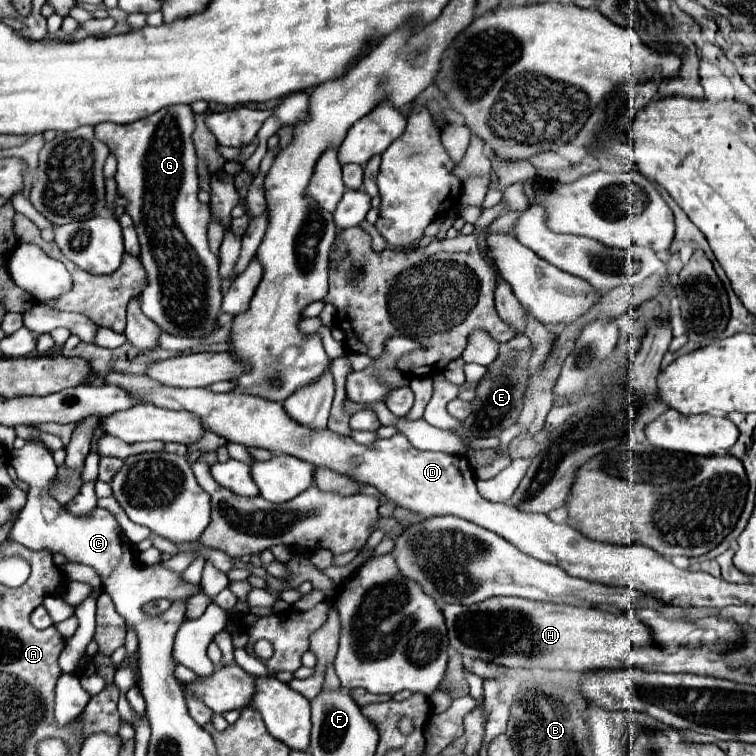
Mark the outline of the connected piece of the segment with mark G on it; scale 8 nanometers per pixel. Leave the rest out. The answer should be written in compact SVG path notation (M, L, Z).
M180 104L180 106L166 106L164 110L158 110L156 114L136 120L132 124L124 124L124 126L116 126L114 123L102 123L94 126L94 134L96 138L100 138L108 148L110 154L116 156L118 160L118 174L116 174L116 184L118 184L118 196L124 196L128 200L126 212L132 216L134 220L134 228L138 232L138 240L140 240L140 260L146 268L148 274L148 286L142 290L140 298L140 306L142 312L146 312L146 316L150 320L154 320L164 332L176 334L176 336L196 336L202 338L206 334L210 334L216 328L216 316L220 312L222 306L222 292L220 292L220 274L218 274L218 258L210 252L208 248L208 238L206 238L206 230L208 230L208 222L210 222L210 206L198 200L198 190L200 190L200 176L198 176L198 156L196 156L196 148L192 142L192 132L194 132L194 112L188 104Z

